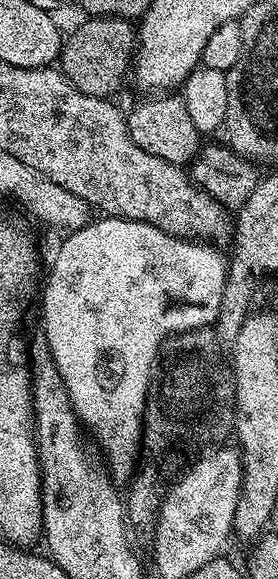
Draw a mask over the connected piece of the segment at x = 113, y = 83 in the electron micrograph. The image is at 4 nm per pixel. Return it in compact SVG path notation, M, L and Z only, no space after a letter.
M87 17L84 23L76 29L72 35L68 34L63 40L63 49L59 52L57 60L63 76L72 83L81 93L89 93L98 99L105 99L114 96L114 91L123 83L123 78L128 78L133 67L135 49L137 46L137 31L126 19L114 17Z

